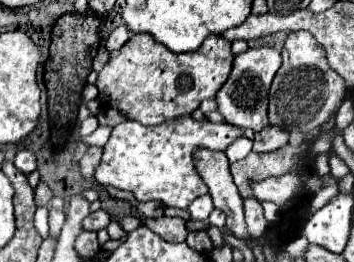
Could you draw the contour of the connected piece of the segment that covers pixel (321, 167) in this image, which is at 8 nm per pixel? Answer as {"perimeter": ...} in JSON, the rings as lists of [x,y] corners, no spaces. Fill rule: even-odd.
{"perimeter":[[[331,151],[322,153],[318,155],[317,158],[315,159],[315,171],[319,176],[324,176],[330,173],[328,158],[332,153],[333,152]]]}

